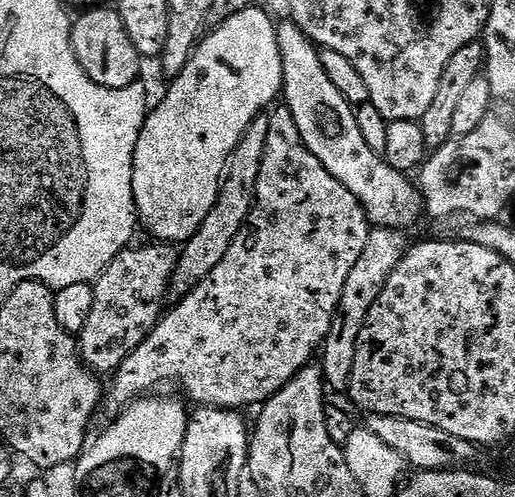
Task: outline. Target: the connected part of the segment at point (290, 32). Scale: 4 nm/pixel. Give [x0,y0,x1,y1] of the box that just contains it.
[277,21,424,229]

